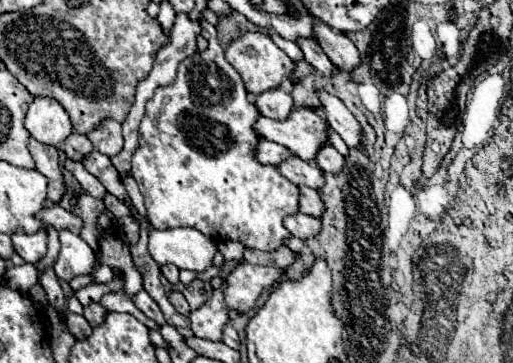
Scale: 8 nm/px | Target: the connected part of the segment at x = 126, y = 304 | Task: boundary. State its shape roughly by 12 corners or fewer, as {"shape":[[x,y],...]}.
{"shape":[[123,290],[105,294],[101,305],[108,311],[129,313],[151,329],[147,318]]}

